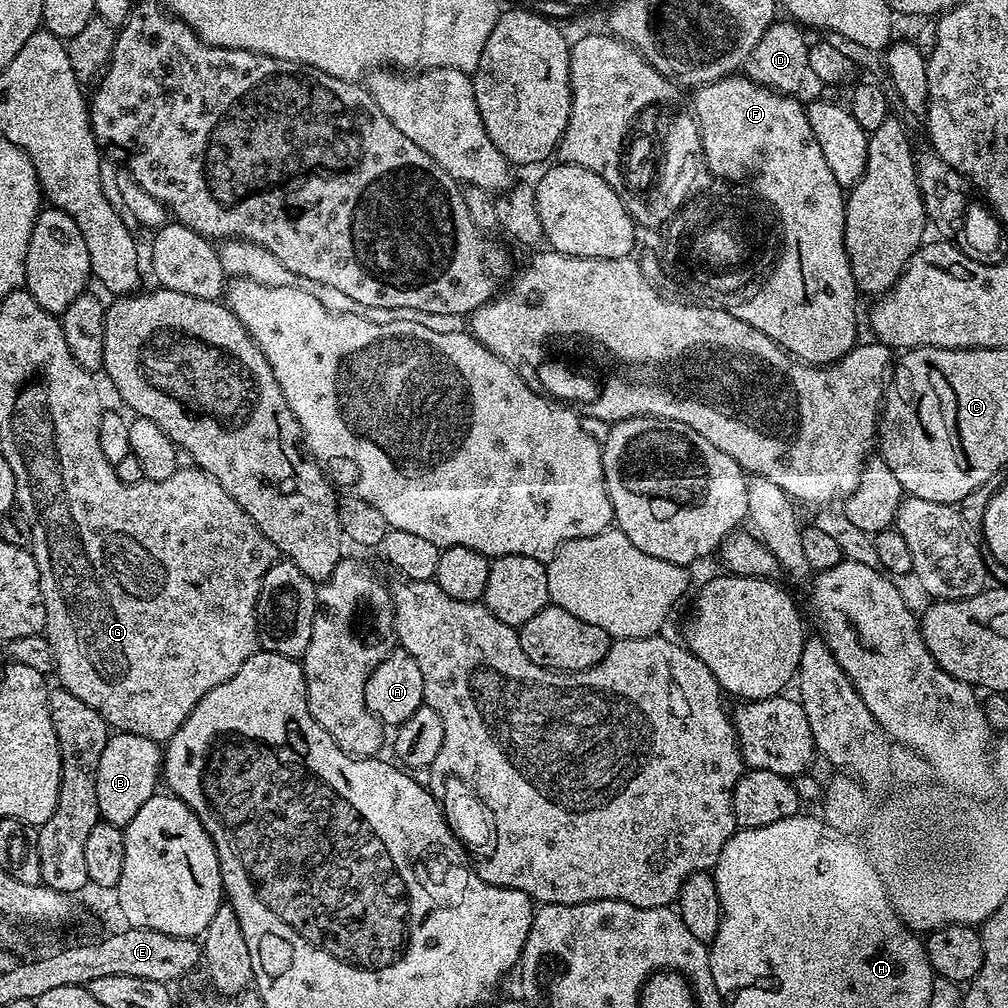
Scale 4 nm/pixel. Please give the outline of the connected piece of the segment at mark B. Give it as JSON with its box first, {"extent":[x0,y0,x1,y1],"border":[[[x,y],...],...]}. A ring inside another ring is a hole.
{"extent":[98,732,162,826],"border":[[[116,732],[109,735],[106,750],[102,750],[102,754],[98,758],[98,810],[100,811],[100,819],[121,826],[130,823],[134,814],[138,814],[138,810],[142,810],[142,806],[146,806],[149,798],[157,795],[156,783],[159,785],[161,780],[162,748],[157,741],[142,738],[138,734],[130,734],[129,732]]]}

